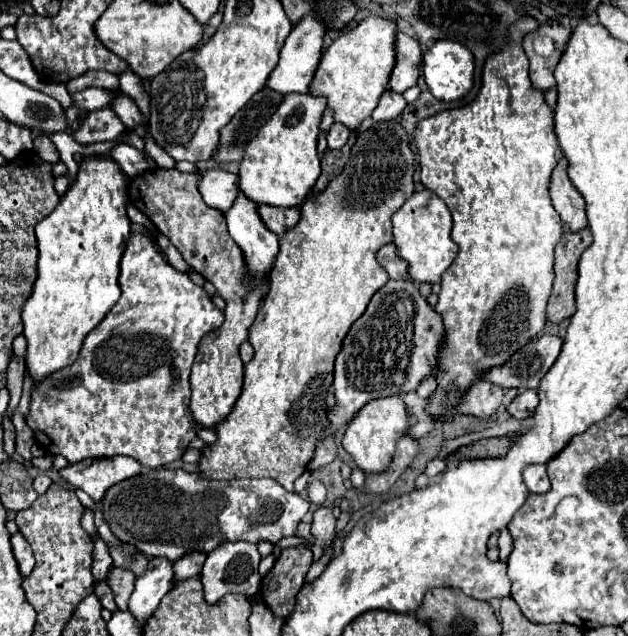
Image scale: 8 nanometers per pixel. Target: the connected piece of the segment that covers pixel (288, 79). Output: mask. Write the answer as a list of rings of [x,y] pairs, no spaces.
[[[307,17],[299,23],[299,27],[293,27],[289,37],[285,39],[285,45],[281,49],[279,65],[271,73],[271,79],[267,81],[267,87],[273,89],[273,91],[279,91],[283,95],[287,95],[287,93],[307,93],[309,83],[313,79],[313,73],[315,73],[315,69],[319,65],[319,59],[321,59],[323,37],[325,37],[325,29],[313,17]]]

